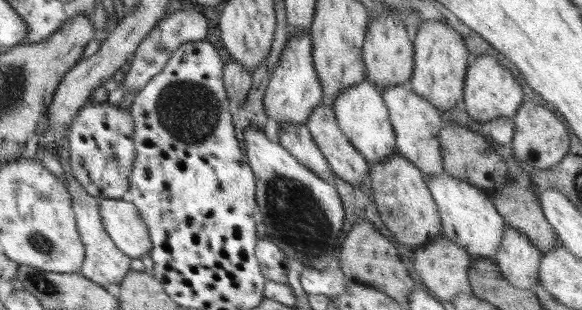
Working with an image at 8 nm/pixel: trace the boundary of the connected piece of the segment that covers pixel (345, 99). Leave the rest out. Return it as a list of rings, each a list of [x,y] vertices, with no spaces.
[[[365,79],[362,83],[343,91],[336,98],[332,109],[336,115],[338,127],[368,163],[385,161],[397,153],[394,128],[390,123],[389,111],[379,87]]]

